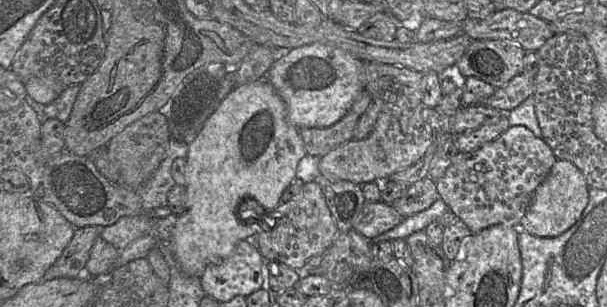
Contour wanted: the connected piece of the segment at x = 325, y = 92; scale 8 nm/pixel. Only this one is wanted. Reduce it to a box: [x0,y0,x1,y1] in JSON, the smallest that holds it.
[266,43,364,128]

